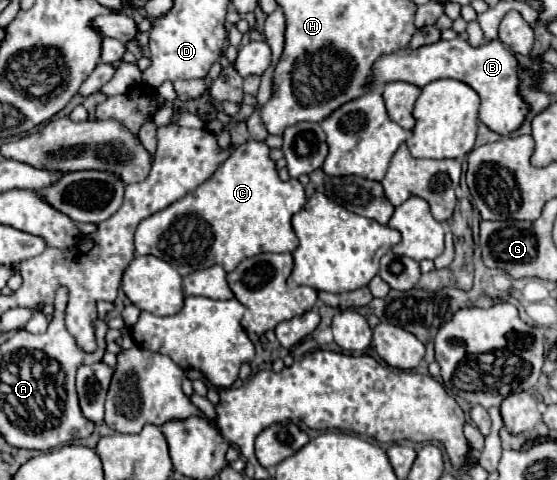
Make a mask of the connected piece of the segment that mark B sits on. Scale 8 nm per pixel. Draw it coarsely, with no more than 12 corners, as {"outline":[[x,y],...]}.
{"outline":[[463,36],[381,56],[373,88],[393,80],[423,88],[469,84],[479,120],[515,132],[529,112],[517,60],[499,40]]}

